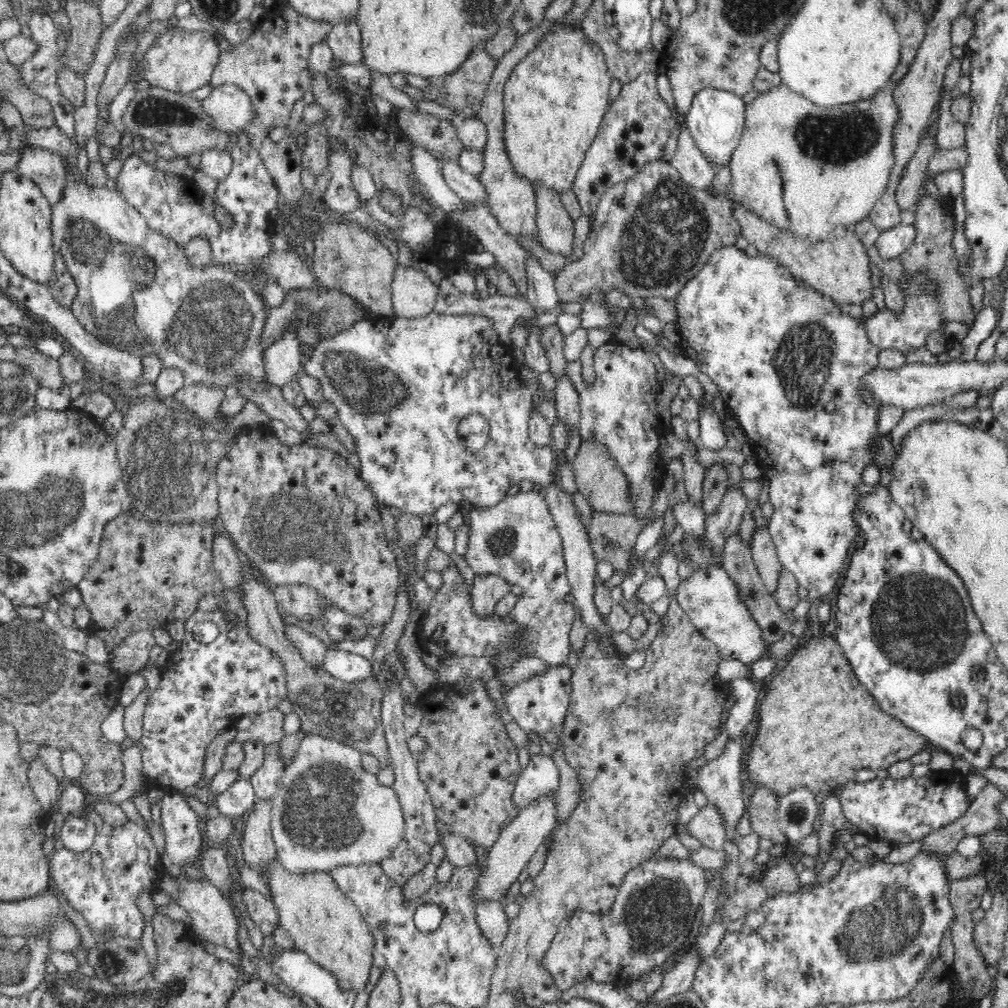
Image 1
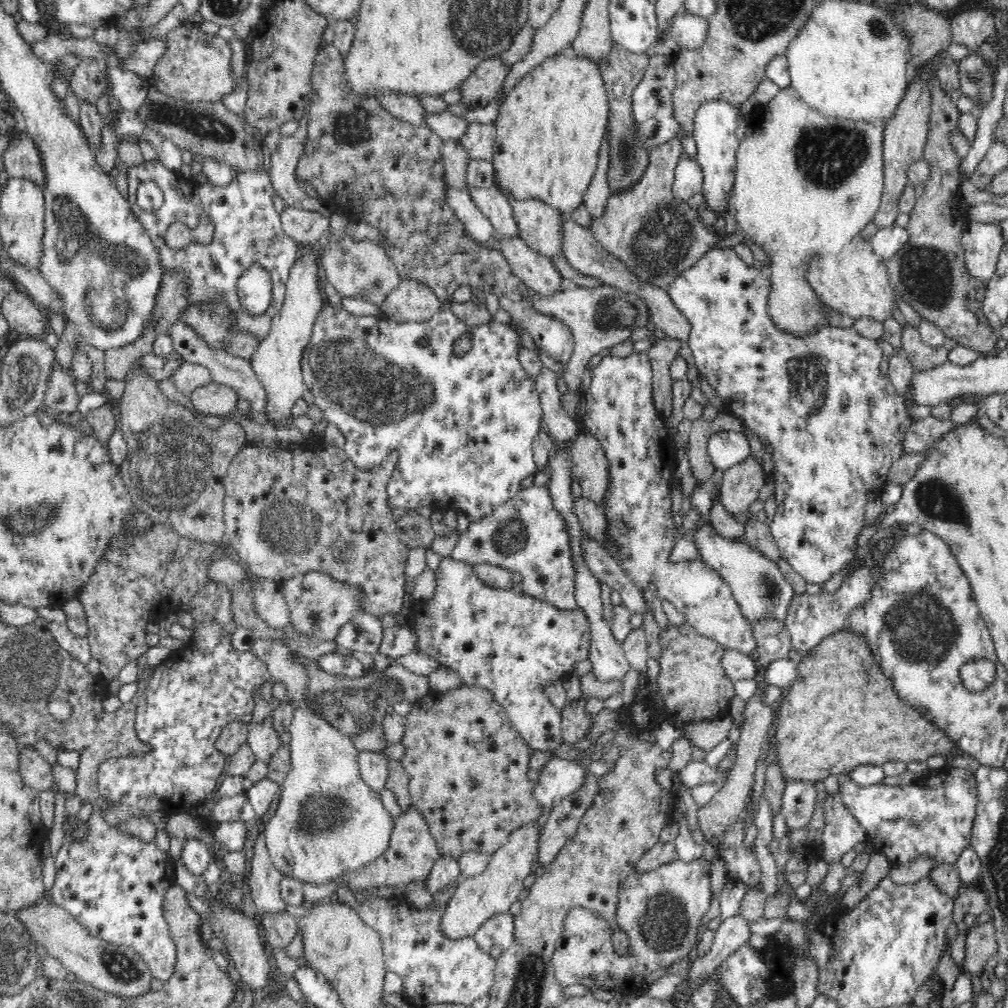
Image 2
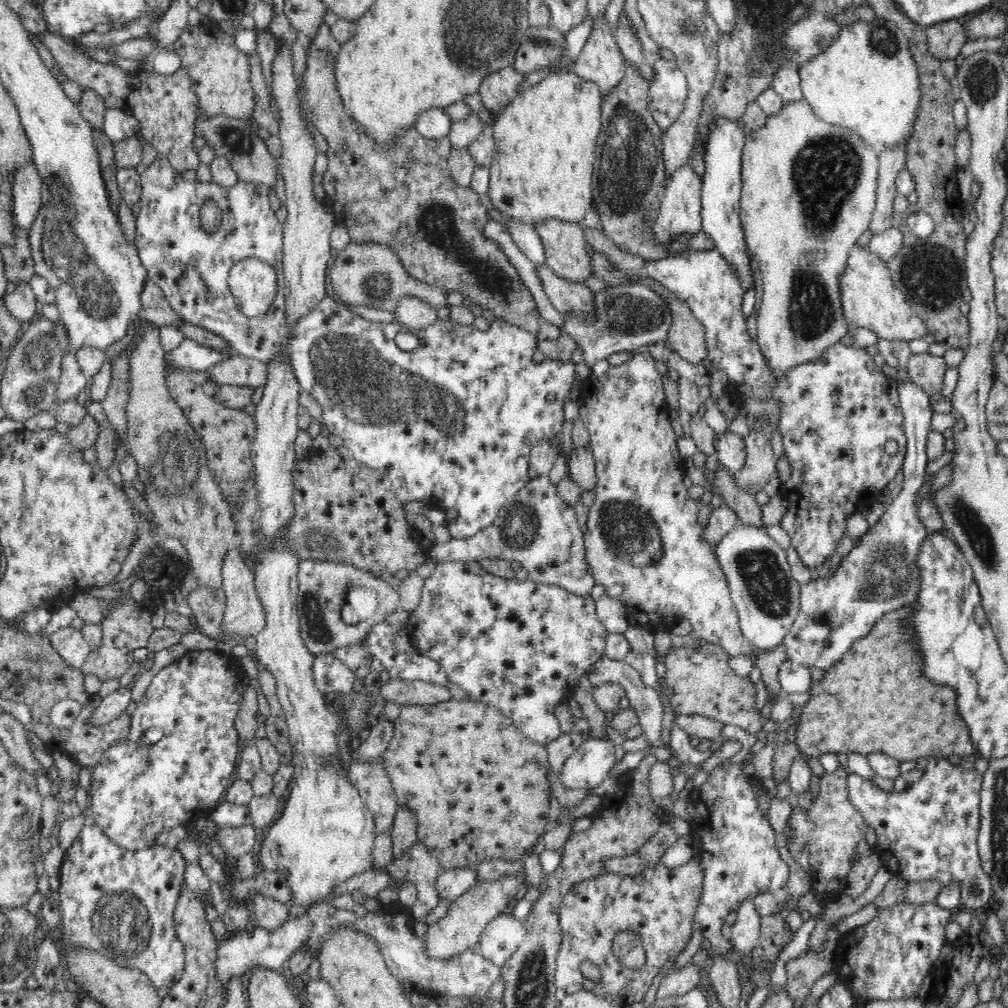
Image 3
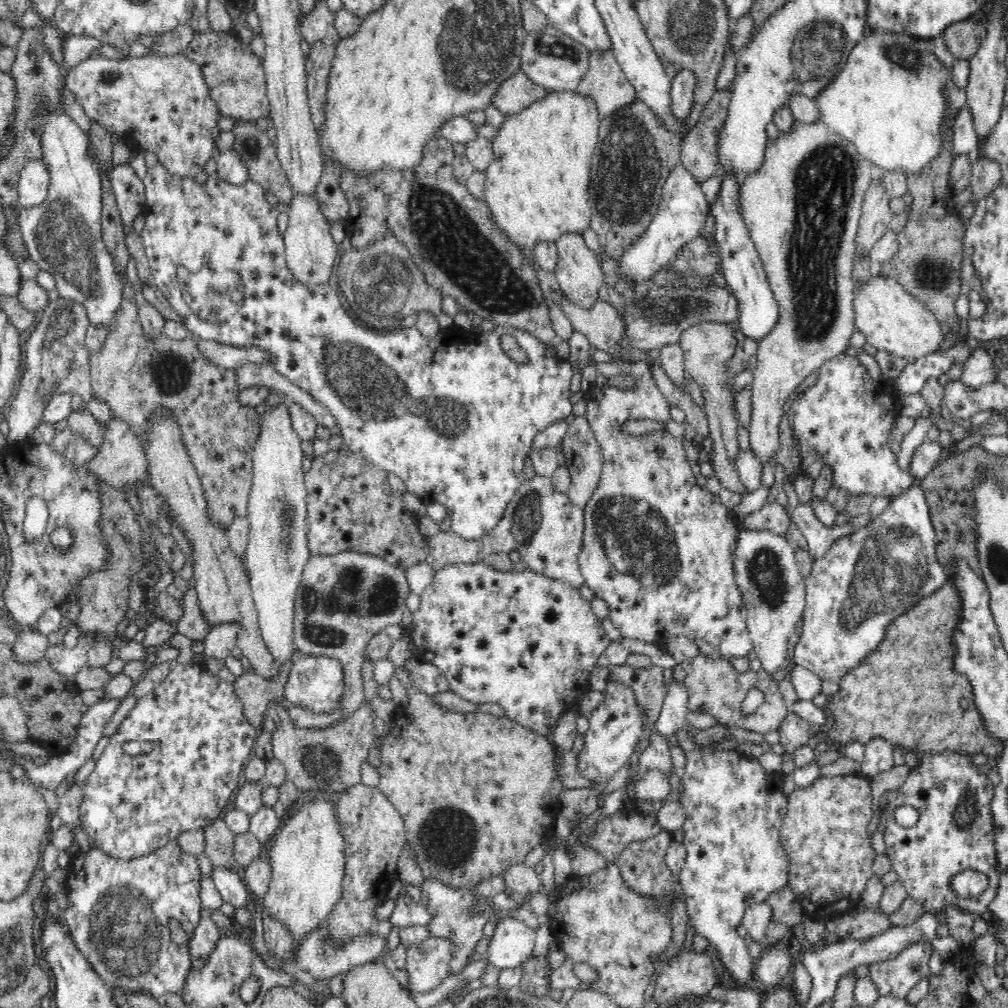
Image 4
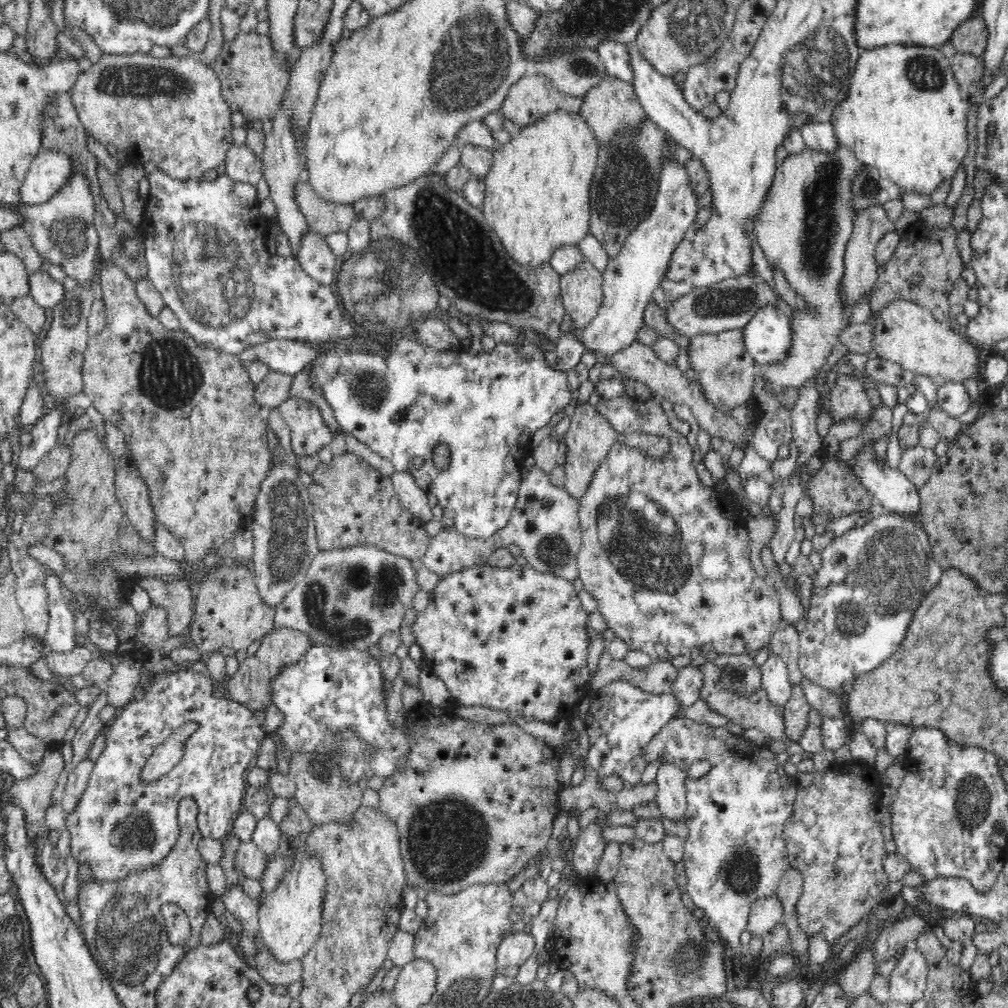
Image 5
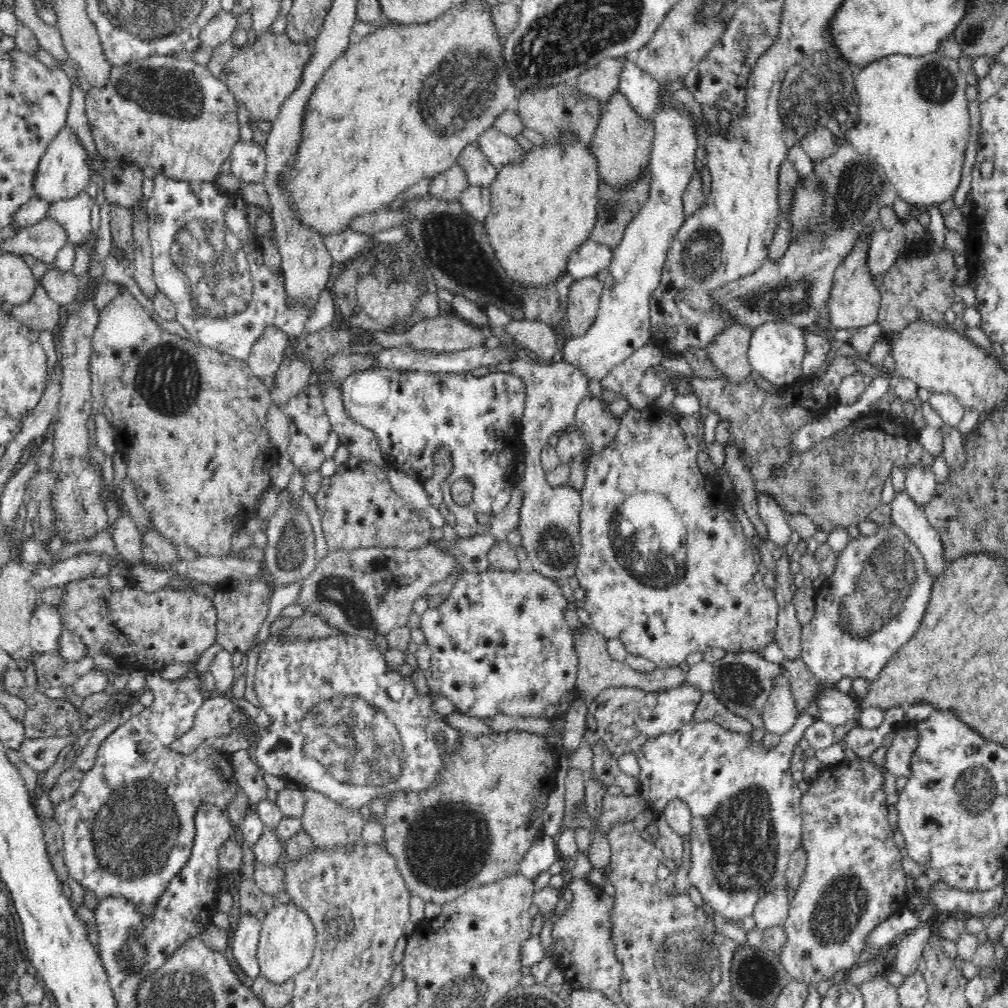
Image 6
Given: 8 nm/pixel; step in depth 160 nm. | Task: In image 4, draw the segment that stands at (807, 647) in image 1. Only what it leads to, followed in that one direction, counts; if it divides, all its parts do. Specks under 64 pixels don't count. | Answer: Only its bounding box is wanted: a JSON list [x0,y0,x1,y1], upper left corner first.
[821,579,1003,762]

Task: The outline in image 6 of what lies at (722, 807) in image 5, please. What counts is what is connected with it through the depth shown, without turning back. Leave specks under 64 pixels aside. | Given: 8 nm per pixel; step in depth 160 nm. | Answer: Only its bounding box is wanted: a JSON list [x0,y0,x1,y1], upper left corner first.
[637,711,814,926]

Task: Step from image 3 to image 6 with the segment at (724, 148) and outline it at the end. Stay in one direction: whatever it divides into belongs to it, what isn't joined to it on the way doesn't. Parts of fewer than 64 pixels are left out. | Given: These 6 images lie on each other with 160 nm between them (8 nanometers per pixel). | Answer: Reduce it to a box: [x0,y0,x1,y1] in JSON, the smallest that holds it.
[748,322,806,388]

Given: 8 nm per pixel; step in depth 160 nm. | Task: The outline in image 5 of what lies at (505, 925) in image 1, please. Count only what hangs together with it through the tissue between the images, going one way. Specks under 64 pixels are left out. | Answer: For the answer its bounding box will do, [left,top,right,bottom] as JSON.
[496,930,535,969]

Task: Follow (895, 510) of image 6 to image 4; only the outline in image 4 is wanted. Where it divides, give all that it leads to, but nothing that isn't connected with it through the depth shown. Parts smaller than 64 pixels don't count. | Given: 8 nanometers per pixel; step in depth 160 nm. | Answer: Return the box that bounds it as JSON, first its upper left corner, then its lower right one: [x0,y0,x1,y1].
[786,353,914,500]

